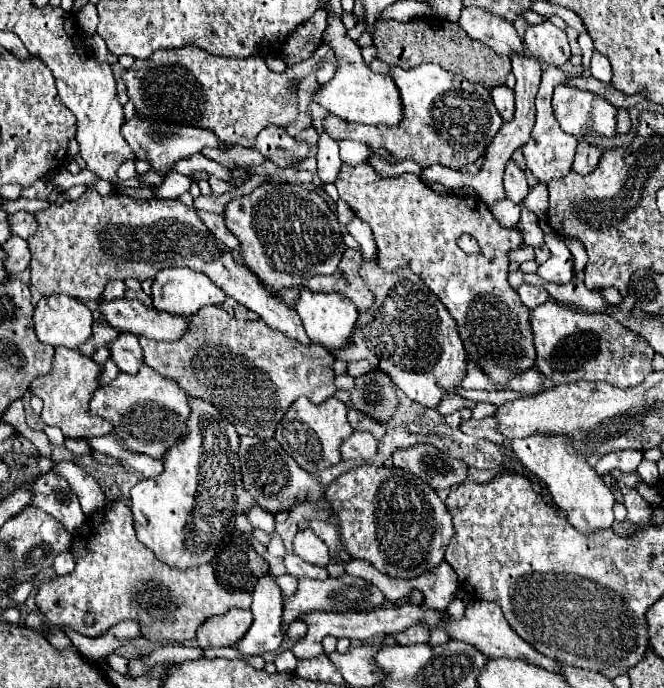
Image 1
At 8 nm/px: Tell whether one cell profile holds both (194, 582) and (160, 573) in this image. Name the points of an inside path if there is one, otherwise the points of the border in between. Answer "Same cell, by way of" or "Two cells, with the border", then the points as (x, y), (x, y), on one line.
Same cell, by way of (178, 587)

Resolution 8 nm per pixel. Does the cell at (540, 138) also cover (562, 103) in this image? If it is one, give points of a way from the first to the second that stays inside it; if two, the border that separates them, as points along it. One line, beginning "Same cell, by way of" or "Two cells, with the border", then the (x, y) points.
Two cells, with the border (566, 84), (555, 87), (552, 96), (552, 108), (561, 129), (578, 138)

